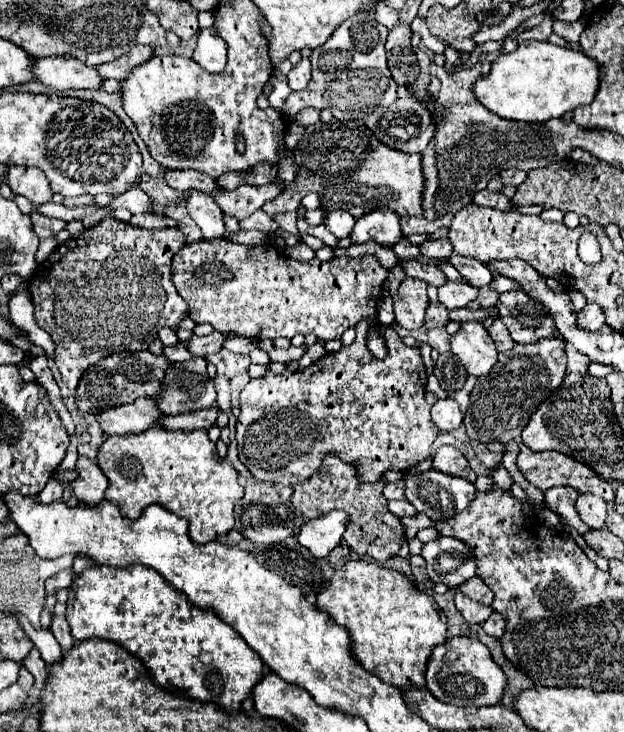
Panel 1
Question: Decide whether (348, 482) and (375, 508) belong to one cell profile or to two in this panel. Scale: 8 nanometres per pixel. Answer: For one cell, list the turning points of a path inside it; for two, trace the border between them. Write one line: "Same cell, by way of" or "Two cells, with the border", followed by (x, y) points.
Same cell, by way of (359, 496)

